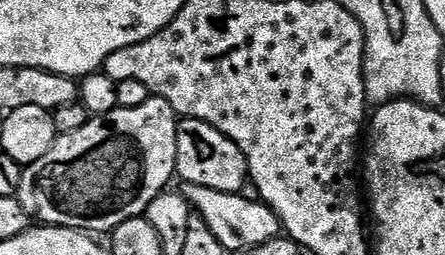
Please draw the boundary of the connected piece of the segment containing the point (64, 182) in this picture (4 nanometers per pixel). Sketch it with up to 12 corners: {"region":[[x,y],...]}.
{"region":[[168,100],[59,135],[23,169],[41,225],[105,235],[175,177]]}

